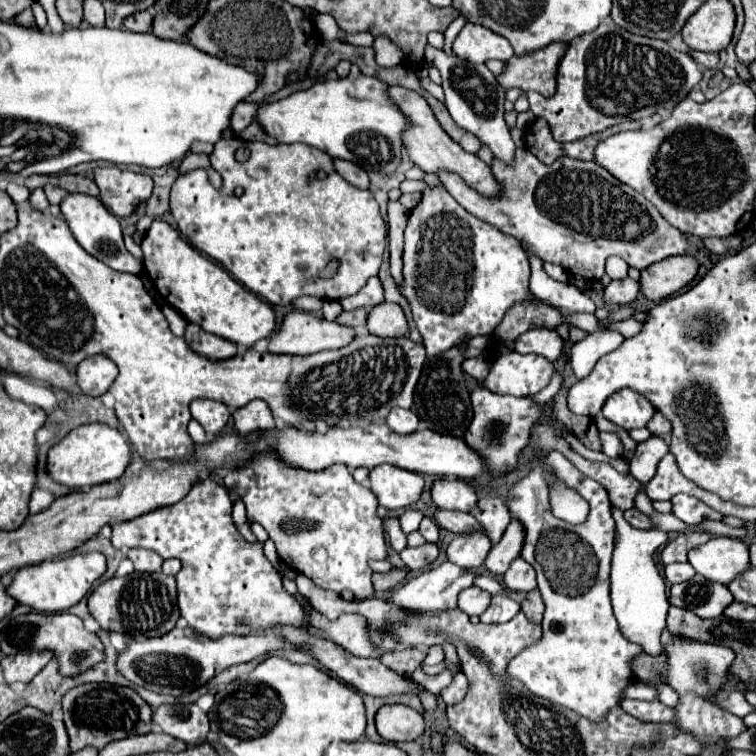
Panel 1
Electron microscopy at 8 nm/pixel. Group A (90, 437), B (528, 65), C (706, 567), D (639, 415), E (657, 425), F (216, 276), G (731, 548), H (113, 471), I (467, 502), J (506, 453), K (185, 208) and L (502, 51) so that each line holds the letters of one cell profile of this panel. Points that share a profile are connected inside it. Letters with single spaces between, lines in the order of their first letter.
A H
B
C G
D
E
F
I
J
K
L

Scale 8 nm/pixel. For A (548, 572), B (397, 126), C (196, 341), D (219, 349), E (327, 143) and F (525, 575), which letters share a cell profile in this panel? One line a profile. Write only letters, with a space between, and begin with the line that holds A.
A
B E
C D
F

